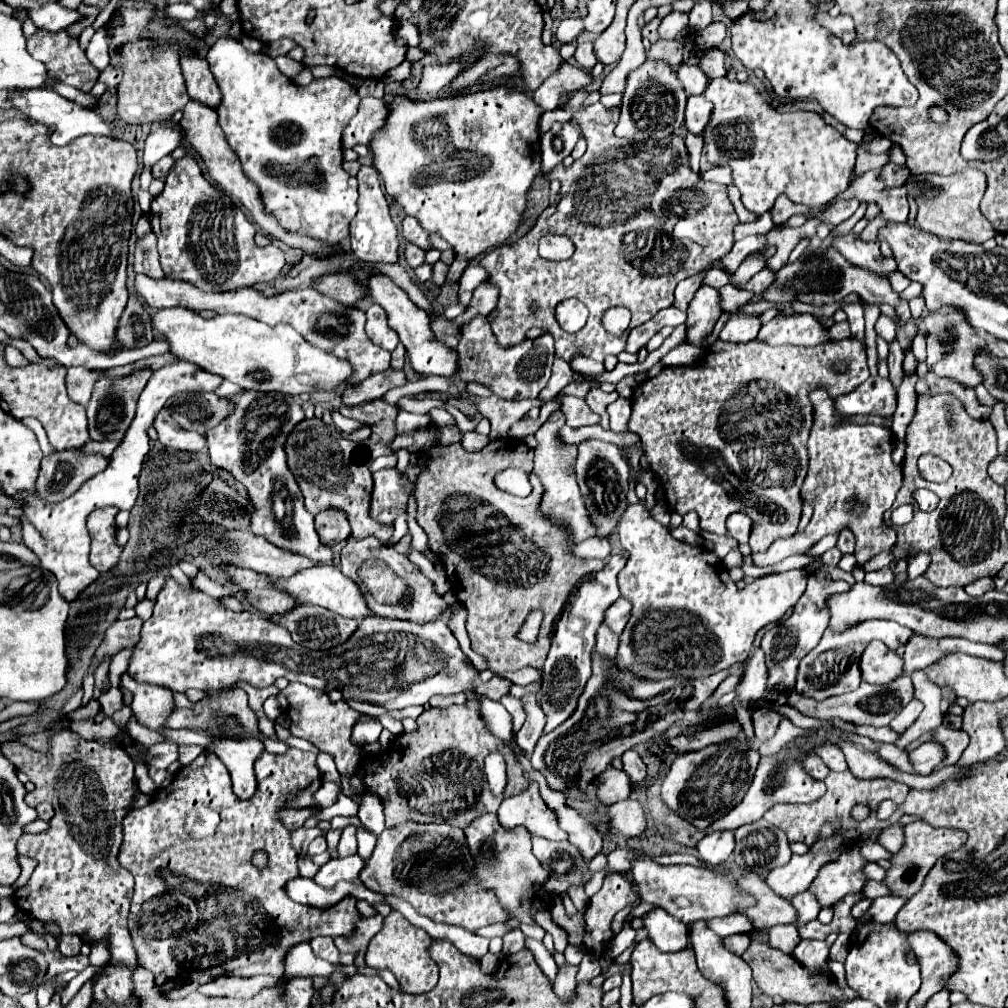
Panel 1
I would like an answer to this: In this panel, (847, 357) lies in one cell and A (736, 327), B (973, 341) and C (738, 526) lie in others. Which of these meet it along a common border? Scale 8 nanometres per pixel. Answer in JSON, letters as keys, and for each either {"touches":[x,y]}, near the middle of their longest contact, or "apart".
{"A":{"touches":[737,341]},"B":"apart","C":{"touches":[740,512]}}

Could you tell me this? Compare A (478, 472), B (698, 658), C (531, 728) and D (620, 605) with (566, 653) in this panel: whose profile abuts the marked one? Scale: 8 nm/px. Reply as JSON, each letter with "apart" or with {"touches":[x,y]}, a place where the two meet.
{"A":{"touches":[563,610]},"B":{"touches":[618,575]},"C":{"touches":[544,713]},"D":{"touches":[607,608]}}

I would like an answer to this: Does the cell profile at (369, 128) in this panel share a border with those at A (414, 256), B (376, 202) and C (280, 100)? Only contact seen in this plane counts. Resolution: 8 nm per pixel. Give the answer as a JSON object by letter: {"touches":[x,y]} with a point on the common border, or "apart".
{"A":"apart","B":"apart","C":{"touches":[348,123]}}

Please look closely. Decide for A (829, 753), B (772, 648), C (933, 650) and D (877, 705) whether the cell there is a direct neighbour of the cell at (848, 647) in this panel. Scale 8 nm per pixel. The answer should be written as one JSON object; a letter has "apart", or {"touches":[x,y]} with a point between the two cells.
{"A":"apart","B":{"touches":[808,651]},"C":{"touches":[905,642]},"D":{"touches":[838,694]}}

